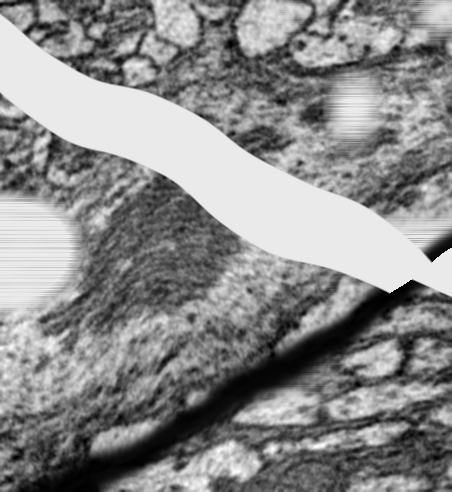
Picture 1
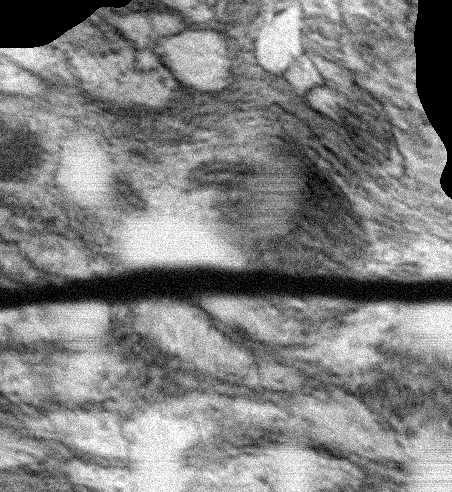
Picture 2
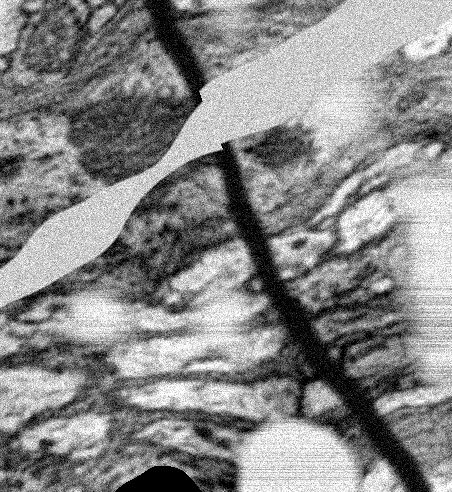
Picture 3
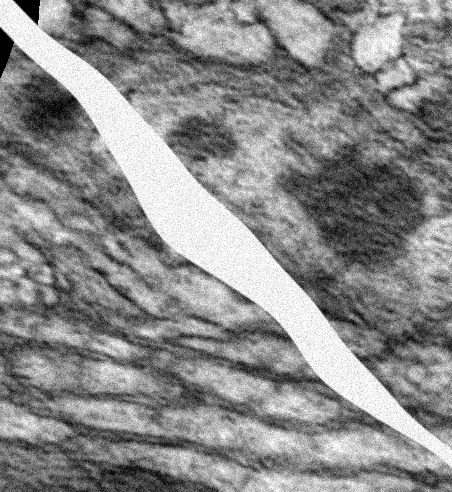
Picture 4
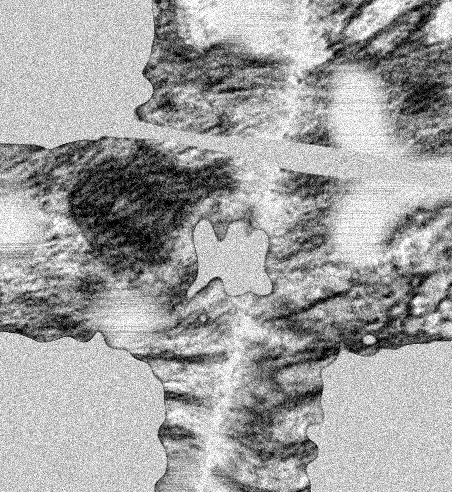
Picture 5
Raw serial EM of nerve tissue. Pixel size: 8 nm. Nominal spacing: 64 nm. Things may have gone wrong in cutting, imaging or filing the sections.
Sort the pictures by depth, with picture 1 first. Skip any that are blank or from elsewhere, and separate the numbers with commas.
1, 2, 4, 5, 3

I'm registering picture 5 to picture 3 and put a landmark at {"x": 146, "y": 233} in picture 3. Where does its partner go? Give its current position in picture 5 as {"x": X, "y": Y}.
{"x": 137, "y": 282}

